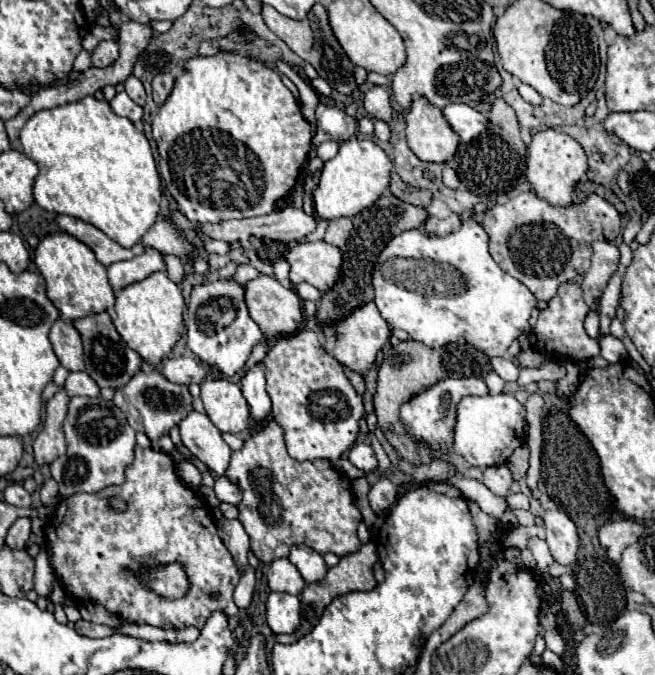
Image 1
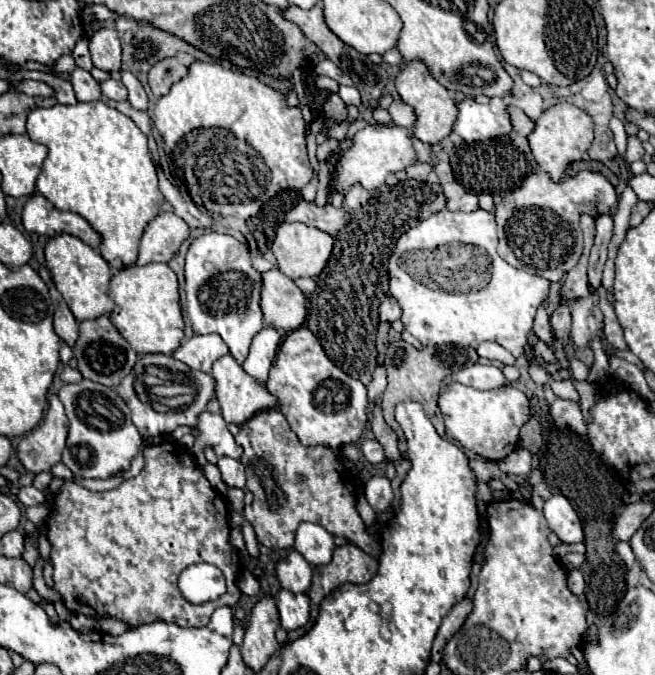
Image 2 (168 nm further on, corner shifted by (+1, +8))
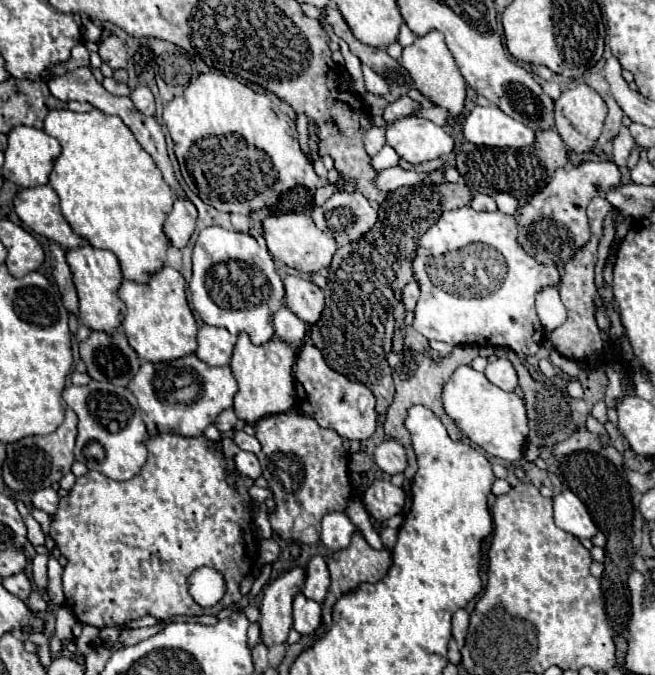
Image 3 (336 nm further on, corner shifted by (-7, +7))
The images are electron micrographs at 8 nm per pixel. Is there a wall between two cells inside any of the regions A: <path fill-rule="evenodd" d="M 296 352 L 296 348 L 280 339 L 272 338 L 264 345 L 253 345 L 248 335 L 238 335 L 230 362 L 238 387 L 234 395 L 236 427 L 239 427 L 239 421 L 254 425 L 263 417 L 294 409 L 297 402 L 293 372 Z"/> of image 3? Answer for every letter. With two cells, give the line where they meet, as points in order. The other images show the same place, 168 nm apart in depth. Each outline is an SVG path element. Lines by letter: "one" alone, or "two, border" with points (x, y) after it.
A: one

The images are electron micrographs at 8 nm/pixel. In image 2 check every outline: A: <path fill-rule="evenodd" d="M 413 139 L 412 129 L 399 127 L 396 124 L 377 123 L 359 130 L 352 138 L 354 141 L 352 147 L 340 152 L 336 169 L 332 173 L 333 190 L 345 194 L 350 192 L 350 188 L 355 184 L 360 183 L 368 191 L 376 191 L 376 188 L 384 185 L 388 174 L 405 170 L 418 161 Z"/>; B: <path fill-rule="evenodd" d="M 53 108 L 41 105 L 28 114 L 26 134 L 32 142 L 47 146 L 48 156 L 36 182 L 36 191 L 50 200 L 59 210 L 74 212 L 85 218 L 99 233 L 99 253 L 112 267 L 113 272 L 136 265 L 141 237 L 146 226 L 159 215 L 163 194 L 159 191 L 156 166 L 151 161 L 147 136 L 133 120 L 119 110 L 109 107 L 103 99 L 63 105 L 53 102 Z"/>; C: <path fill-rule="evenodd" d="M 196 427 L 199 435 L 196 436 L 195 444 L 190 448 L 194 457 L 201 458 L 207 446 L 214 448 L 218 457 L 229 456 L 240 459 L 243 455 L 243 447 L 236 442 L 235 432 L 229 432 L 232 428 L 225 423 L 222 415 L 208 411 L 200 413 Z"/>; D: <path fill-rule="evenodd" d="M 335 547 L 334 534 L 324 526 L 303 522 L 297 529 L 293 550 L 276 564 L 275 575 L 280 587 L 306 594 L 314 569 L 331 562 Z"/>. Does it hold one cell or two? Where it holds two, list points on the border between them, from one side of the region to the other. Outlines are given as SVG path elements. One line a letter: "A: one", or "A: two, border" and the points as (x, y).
A: one
B: one
C: one
D: two, border (293, 550), (297, 550), (314, 568)

